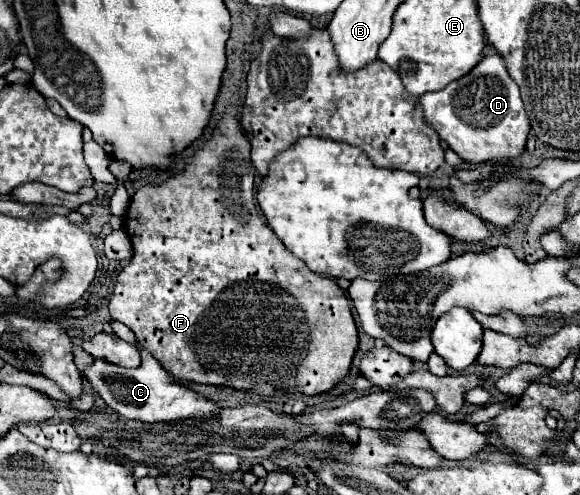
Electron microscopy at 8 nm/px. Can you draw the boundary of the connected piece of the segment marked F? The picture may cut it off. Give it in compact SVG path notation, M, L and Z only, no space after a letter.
M228 105L226 115L220 119L218 127L212 133L212 139L194 153L192 163L182 171L172 175L164 185L146 185L138 189L130 201L130 207L124 221L124 231L128 233L132 241L134 255L130 263L120 271L118 283L114 285L114 293L110 299L110 317L128 325L132 333L136 335L136 345L146 349L152 357L158 359L158 363L180 381L190 383L202 383L202 385L218 385L218 387L232 387L240 391L250 391L256 395L272 397L272 391L280 393L280 389L286 389L290 393L284 395L306 395L314 397L318 393L328 393L334 385L344 381L350 373L352 357L358 349L358 331L354 325L354 317L350 311L350 303L344 295L344 291L336 285L336 279L322 277L318 273L312 273L302 261L298 261L274 235L274 231L266 225L264 217L258 213L256 207L256 169L250 161L250 143L240 131L240 123L234 117L236 105Z

